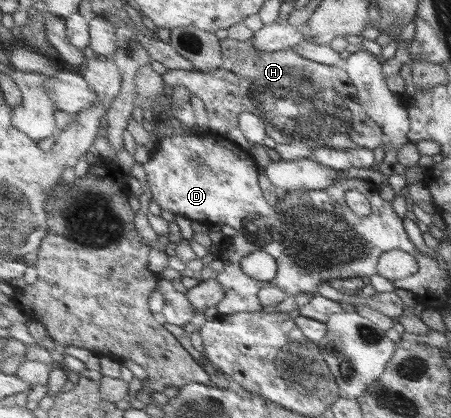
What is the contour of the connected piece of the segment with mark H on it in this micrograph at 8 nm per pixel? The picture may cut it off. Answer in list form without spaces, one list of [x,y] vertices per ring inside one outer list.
[[[227,37],[226,39],[221,40],[221,48],[223,51],[223,63],[218,70],[200,72],[196,70],[167,69],[163,74],[163,79],[169,86],[185,86],[192,95],[198,95],[198,98],[203,100],[205,109],[207,110],[207,117],[209,118],[209,130],[226,137],[227,132],[230,132],[232,128],[238,127],[239,116],[242,112],[253,112],[256,116],[260,116],[260,118],[265,120],[264,124],[266,124],[266,134],[268,134],[268,137],[273,139],[276,144],[284,142],[289,143],[293,140],[301,140],[312,149],[328,147],[335,148],[336,150],[352,150],[354,148],[368,148],[370,150],[376,150],[376,148],[385,144],[385,132],[377,122],[374,122],[373,118],[370,118],[369,114],[366,114],[365,108],[359,101],[357,87],[352,84],[349,74],[343,66],[319,63],[312,59],[304,58],[294,49],[285,49],[278,52],[260,51],[254,47],[254,38],[248,41],[236,41]]]

